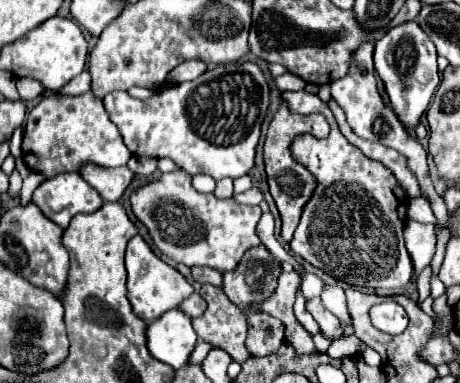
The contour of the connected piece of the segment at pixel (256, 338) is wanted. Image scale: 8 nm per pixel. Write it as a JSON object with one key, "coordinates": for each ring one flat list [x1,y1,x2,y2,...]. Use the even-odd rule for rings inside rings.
{"coordinates":[[249,312,249,336,247,350,253,356,267,356,283,344,283,324,267,314]]}

